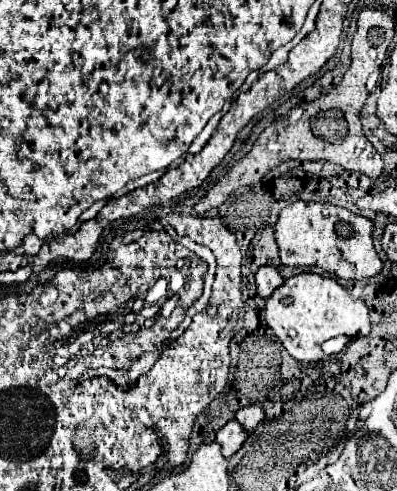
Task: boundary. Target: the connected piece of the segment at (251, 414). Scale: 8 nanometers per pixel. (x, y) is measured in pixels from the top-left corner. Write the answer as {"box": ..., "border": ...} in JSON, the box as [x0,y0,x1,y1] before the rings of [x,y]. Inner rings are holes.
{"box":[235,405,265,431],"border":[[[249,405],[249,407],[239,409],[235,419],[237,419],[247,431],[253,431],[253,429],[265,419],[265,411],[263,411],[259,405]]]}

